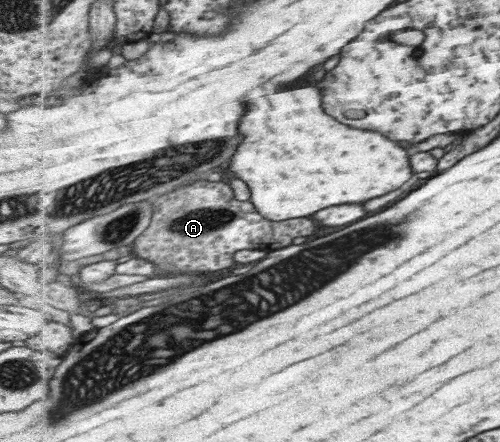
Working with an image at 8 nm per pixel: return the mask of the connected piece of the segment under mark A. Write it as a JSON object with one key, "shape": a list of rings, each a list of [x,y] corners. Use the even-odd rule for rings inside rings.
{"shape":[[[226,179],[218,182],[200,180],[192,186],[184,186],[182,190],[162,196],[150,227],[132,244],[132,248],[134,256],[151,262],[163,275],[190,270],[218,272],[234,266],[234,254],[238,250],[272,250],[268,244],[280,242],[290,246],[294,238],[312,236],[316,230],[318,224],[310,218],[288,222],[266,220],[252,202],[240,202],[235,197],[230,181]]]}

